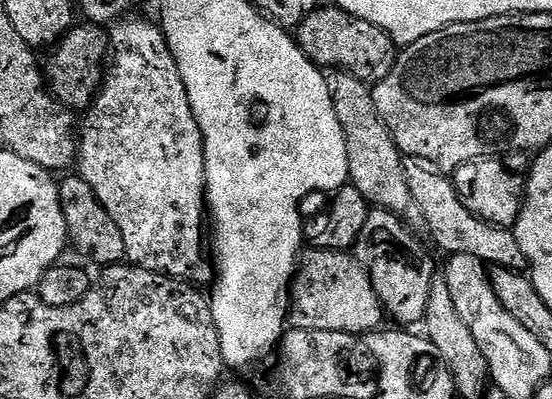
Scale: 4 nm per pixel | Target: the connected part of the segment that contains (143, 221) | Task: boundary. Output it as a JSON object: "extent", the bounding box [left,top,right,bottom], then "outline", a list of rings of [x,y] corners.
{"extent":[77,17,216,283],"outline":[[[127,17],[109,31],[108,65],[102,85],[94,101],[86,107],[77,131],[77,177],[83,178],[96,200],[112,216],[120,236],[124,236],[126,258],[133,265],[167,274],[181,282],[209,283],[216,270],[208,257],[208,246],[202,243],[202,225],[207,225],[208,214],[204,201],[206,165],[202,133],[192,116],[188,92],[176,68],[176,60],[162,35],[161,25],[145,22],[142,18]]]}

